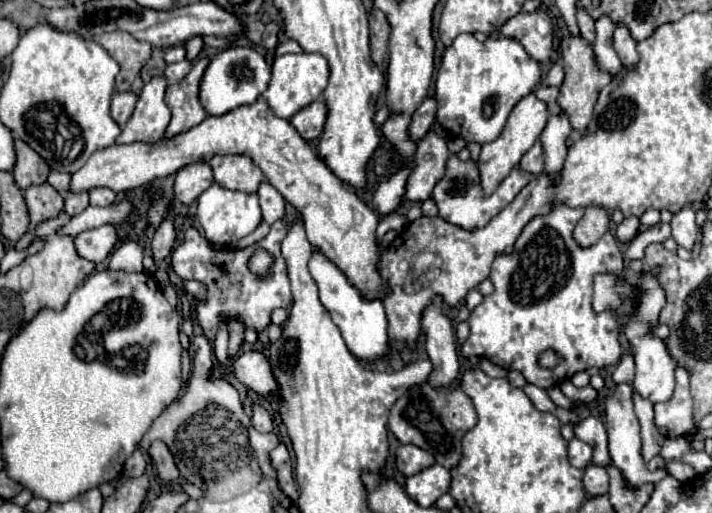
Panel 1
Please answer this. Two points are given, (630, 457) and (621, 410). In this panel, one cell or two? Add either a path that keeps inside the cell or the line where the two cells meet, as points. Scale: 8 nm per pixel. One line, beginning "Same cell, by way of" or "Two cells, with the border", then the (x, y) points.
Same cell, by way of (624, 434)

